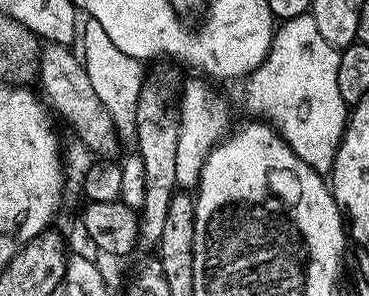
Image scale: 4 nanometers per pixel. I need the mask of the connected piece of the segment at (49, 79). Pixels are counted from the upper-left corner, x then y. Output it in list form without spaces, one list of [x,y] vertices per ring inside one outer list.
[[[48,41],[38,51],[38,71],[40,67],[40,83],[44,89],[43,94],[50,104],[51,110],[57,116],[65,115],[69,123],[80,134],[80,139],[92,151],[100,151],[101,156],[108,157],[113,154],[116,147],[118,132],[110,113],[94,93],[94,85],[90,85],[90,77],[86,73],[83,62],[71,50],[71,46],[59,41]]]

